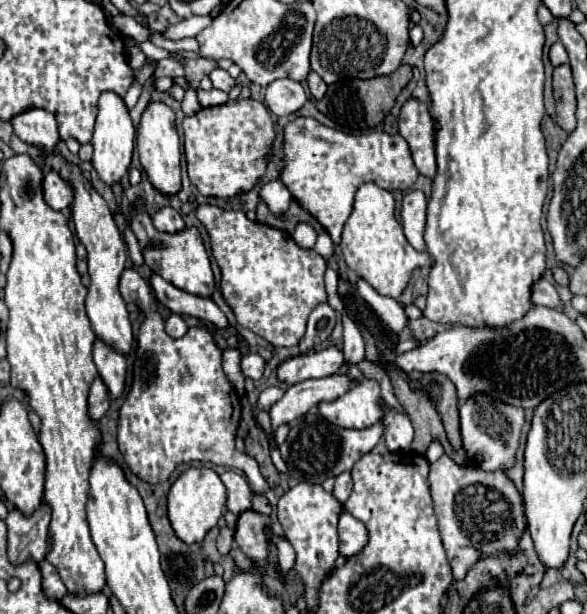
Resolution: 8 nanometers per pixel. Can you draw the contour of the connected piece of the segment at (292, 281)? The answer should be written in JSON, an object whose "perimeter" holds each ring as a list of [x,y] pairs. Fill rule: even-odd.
{"perimeter":[[[199,206],[197,218],[211,236],[211,248],[221,266],[221,292],[237,322],[269,340],[273,346],[299,344],[311,310],[327,300],[323,274],[327,262],[315,250],[299,248],[293,238],[267,224],[247,220],[243,210]]]}

